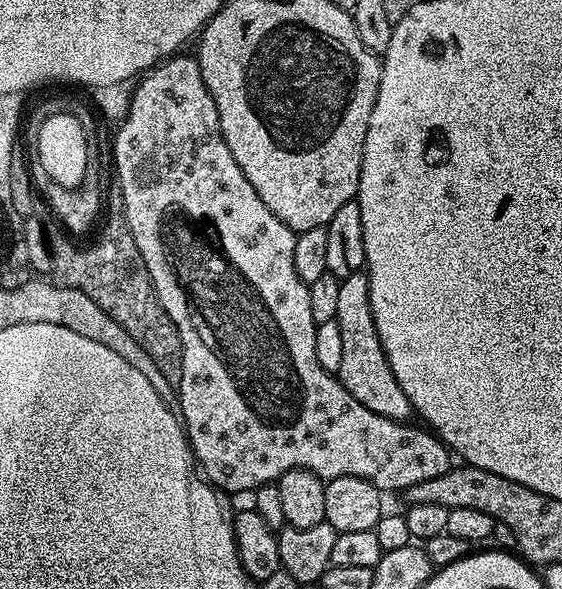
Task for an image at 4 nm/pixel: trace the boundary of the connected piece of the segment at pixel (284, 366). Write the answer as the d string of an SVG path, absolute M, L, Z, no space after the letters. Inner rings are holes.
M185 54L166 59L136 81L129 113L120 121L118 128L121 129L113 140L113 160L117 163L117 180L121 183L119 200L125 205L127 226L131 226L131 234L135 234L135 246L139 246L139 254L149 272L159 302L178 327L179 337L182 338L179 416L183 421L185 435L189 437L189 447L193 449L193 459L199 465L204 479L212 484L214 489L228 494L235 490L258 489L265 484L276 482L283 474L287 474L287 470L306 468L326 482L344 476L363 478L381 489L382 493L389 494L397 491L400 493L419 482L427 482L430 478L439 478L439 474L447 474L449 469L454 467L454 457L450 449L446 448L443 441L432 431L424 427L412 428L412 423L392 420L383 414L375 414L375 410L367 410L363 402L355 402L355 398L347 394L347 390L334 373L323 370L323 366L319 364L319 357L315 354L318 324L311 318L309 285L295 272L297 233L283 222L279 222L279 218L275 218L275 214L271 214L271 210L263 206L263 198L255 194L255 186L251 186L251 182L247 182L247 174L239 170L239 162L231 158L231 150L227 150L227 142L219 126L219 110L215 106L215 98L203 82L196 59L192 55L181 55Z

